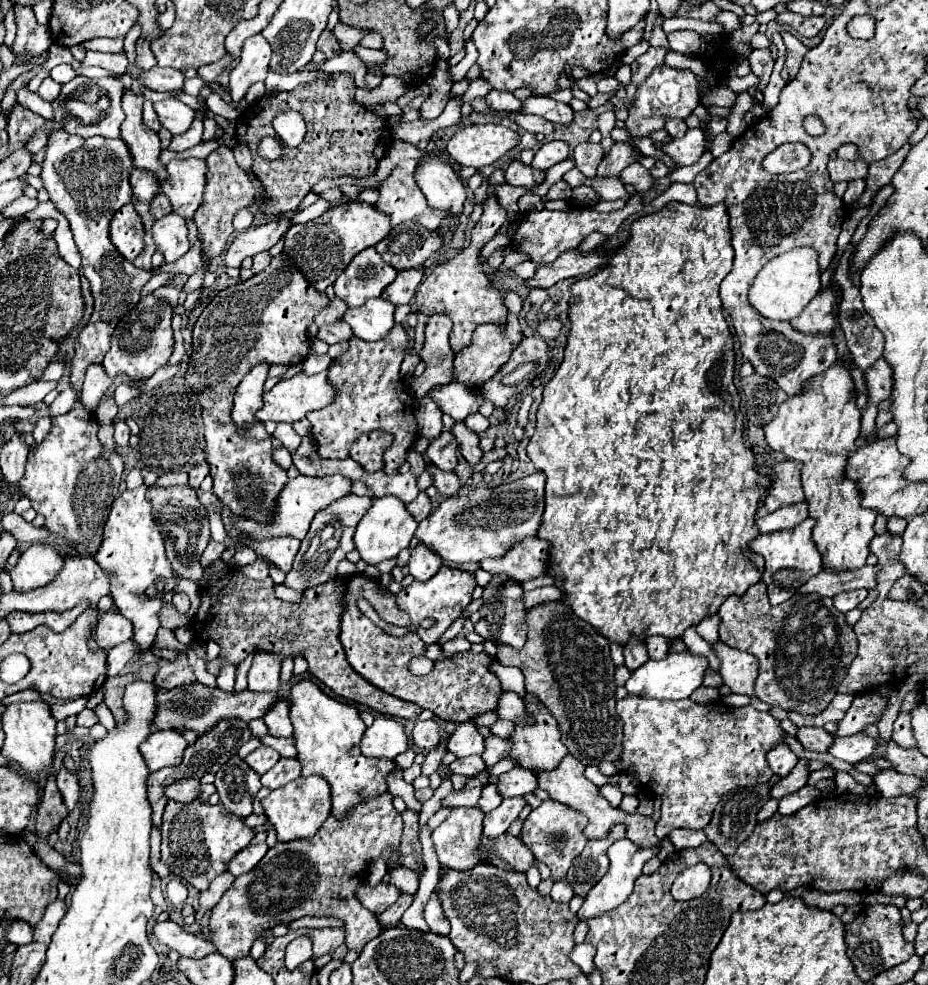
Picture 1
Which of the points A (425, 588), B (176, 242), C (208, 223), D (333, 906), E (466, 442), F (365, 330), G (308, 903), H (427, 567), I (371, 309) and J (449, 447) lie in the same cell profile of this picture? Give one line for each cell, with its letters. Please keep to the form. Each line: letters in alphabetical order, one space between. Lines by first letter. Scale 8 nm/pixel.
A
B
C
D G
E
F I
H
J

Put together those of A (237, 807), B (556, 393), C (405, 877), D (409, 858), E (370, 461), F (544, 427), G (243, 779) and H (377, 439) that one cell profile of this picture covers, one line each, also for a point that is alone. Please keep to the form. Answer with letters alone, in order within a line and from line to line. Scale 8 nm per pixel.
A G
B F
C
D
E H

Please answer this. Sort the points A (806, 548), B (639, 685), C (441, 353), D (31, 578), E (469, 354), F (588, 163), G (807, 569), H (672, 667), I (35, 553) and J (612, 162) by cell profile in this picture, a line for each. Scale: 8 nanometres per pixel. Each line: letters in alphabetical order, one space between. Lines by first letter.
A G
B H
C
D I
E
F
J

